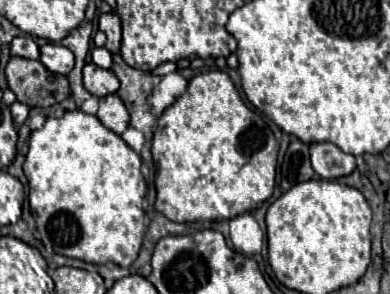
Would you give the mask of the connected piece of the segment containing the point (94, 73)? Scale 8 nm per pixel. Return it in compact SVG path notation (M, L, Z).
M90 62L84 66L84 88L94 96L104 98L104 96L118 92L120 80L114 76L114 72L104 70Z

